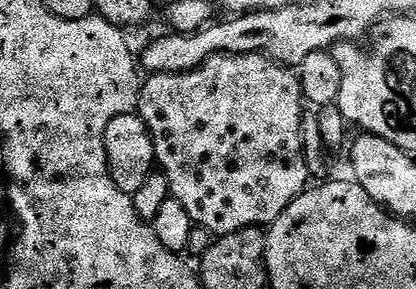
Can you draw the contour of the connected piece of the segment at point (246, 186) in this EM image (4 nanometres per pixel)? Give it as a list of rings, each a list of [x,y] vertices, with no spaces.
[[[220,53],[217,57],[210,57],[203,65],[190,69],[188,73],[152,73],[142,82],[137,112],[153,139],[155,160],[158,168],[167,177],[171,197],[185,207],[195,227],[207,229],[216,238],[242,229],[270,227],[281,215],[281,211],[285,211],[285,207],[289,207],[289,203],[293,203],[293,199],[297,199],[304,189],[308,188],[309,174],[306,153],[303,150],[305,102],[299,78],[288,66],[278,65],[276,61],[269,60],[261,53]]]

